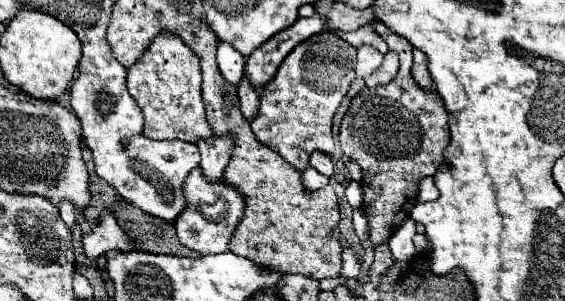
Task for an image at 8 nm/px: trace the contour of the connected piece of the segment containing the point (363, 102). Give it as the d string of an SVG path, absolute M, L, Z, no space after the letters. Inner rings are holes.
M374 21L372 27L386 41L389 50L400 55L400 71L388 85L376 89L364 87L352 99L340 125L340 147L346 157L362 167L362 211L370 223L370 241L380 245L410 217L410 209L416 205L418 183L422 177L438 171L442 153L450 143L450 131L440 95L426 93L410 75L412 45L380 21Z

